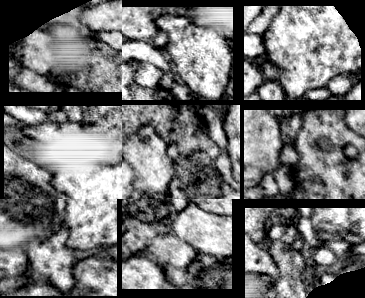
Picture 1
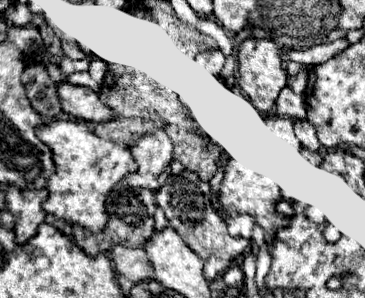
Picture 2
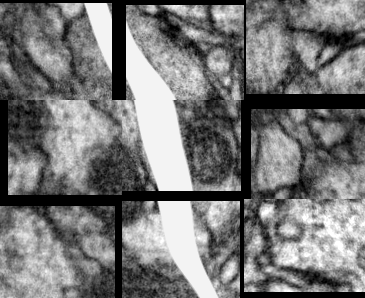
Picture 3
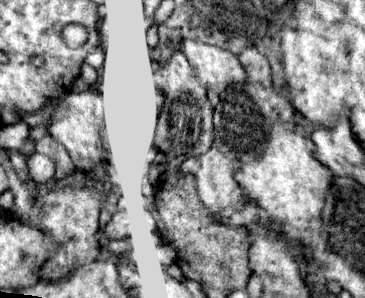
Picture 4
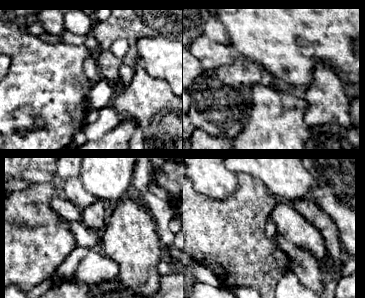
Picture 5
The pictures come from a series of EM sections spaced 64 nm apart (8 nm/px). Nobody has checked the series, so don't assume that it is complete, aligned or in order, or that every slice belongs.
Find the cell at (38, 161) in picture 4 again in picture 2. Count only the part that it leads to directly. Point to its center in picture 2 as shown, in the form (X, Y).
(290, 105)

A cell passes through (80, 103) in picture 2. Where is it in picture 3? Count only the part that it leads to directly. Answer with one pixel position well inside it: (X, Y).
(54, 60)

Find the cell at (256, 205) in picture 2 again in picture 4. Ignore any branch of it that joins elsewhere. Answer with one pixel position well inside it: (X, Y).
(80, 129)

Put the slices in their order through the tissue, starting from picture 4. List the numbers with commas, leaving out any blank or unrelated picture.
4, 3, 5, 1, 2

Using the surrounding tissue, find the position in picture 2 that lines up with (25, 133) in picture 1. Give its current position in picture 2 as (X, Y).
(45, 69)

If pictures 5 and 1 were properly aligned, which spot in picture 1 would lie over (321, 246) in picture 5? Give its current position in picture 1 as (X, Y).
(15, 123)

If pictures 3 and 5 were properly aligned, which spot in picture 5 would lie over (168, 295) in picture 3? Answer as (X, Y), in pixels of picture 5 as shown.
(157, 19)

